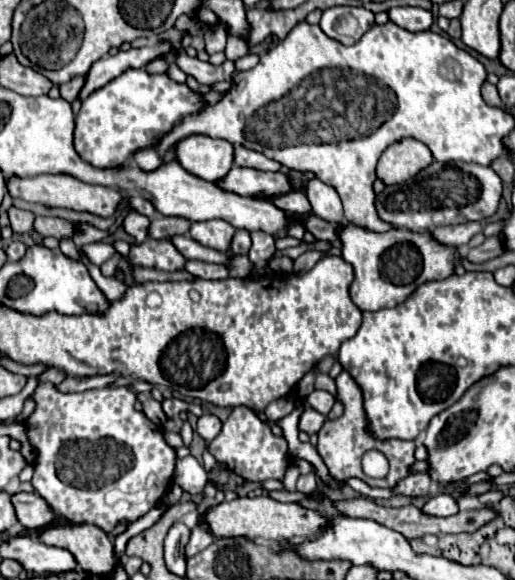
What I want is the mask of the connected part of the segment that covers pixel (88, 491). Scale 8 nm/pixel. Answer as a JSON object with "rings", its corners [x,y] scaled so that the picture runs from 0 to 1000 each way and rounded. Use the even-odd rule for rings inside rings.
{"rings":[[[80,659],[68,676],[60,679],[60,686],[68,690],[68,707],[64,714],[49,724],[49,741],[52,741],[52,755],[60,762],[60,769],[68,772],[68,817],[64,817],[64,828],[60,834],[68,838],[68,848],[76,855],[83,855],[95,872],[118,890],[118,893],[130,893],[138,897],[142,903],[184,903],[192,907],[196,914],[204,917],[216,917],[231,900],[258,900],[266,893],[274,893],[278,886],[285,886],[305,862],[317,859],[317,852],[328,845],[332,838],[332,828],[336,828],[336,810],[340,810],[340,797],[344,797],[344,783],[340,783],[340,772],[332,772],[324,762],[320,762],[320,752],[317,752],[317,738],[305,734],[301,728],[293,728],[282,710],[270,710],[262,707],[262,679],[243,669],[243,666],[223,666],[223,669],[196,669],[196,672],[165,672],[165,676],[118,676],[111,672],[111,666],[103,659]]]}

